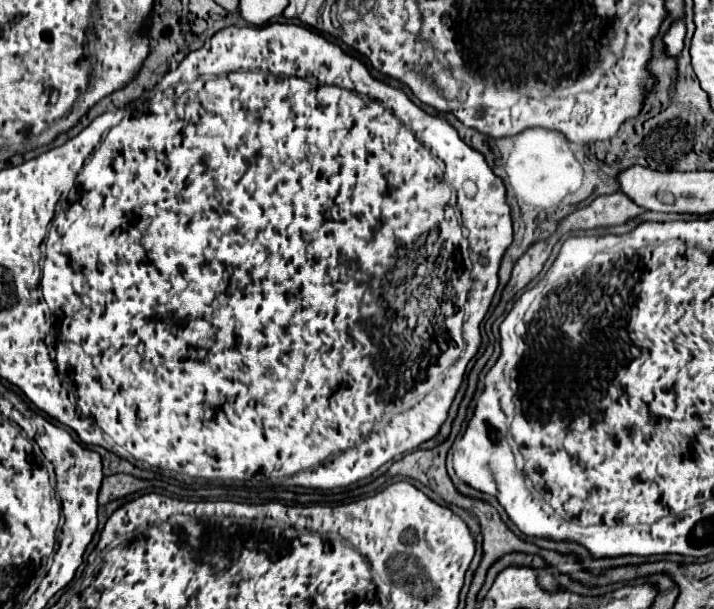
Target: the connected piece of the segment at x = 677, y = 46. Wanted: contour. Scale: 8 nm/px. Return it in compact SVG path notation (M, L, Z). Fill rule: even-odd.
M674 22L672 28L668 30L668 34L664 36L666 50L668 50L670 56L678 56L678 54L682 52L682 46L684 46L684 34L686 34L684 22Z

